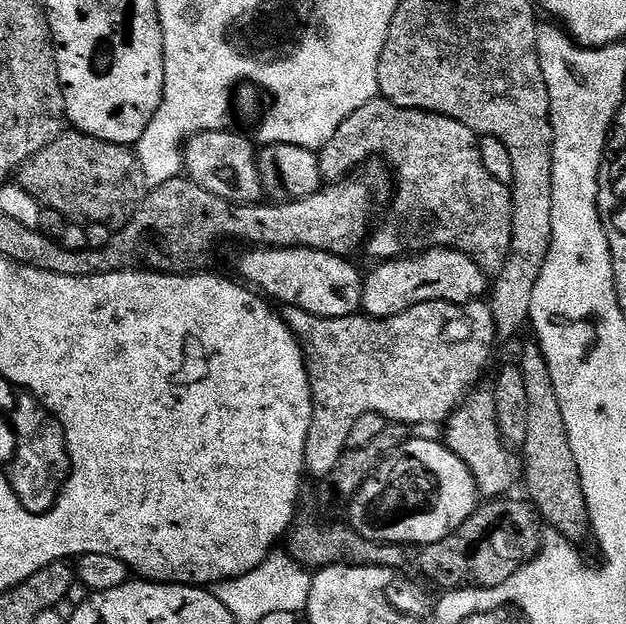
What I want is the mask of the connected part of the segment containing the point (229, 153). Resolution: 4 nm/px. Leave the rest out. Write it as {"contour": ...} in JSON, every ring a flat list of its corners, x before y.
{"contour":[[228,132,198,133,191,137,182,153,183,172,188,180,198,183,202,191,210,191,210,195,218,195,218,199,226,199,236,205,255,205,266,193,260,178,257,146,252,146,236,133]]}

